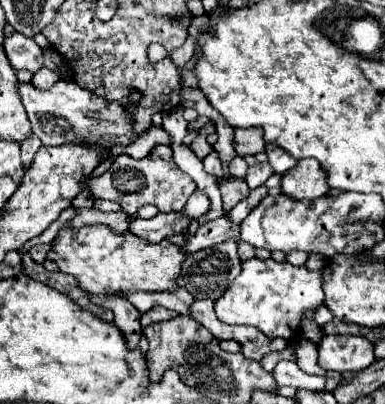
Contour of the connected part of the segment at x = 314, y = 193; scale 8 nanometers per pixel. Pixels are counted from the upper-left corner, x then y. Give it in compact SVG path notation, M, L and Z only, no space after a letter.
M313 158L299 160L293 170L287 170L283 174L281 188L287 196L297 200L315 200L329 192L325 170Z

